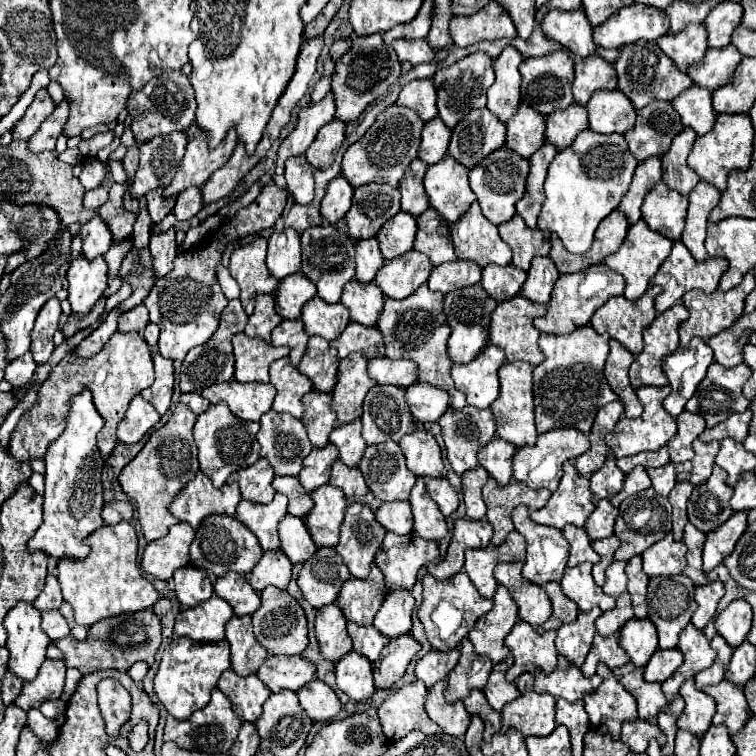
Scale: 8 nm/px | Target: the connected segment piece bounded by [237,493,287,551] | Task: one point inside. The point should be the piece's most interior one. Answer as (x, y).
(263, 520)

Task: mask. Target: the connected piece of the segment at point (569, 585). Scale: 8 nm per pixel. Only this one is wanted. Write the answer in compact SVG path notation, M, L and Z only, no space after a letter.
M581 563L577 567L567 567L561 579L563 593L579 605L581 611L591 611L593 607L601 607L603 611L611 611L615 607L615 599L605 595L599 585L595 585L591 577L591 563Z

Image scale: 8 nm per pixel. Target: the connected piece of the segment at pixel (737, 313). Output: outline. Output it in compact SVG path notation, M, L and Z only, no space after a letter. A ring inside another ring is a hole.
M749 271L749 273L745 273L745 277L743 277L743 281L737 285L737 287L733 287L733 289L729 289L729 291L713 291L713 293L703 293L703 291L687 291L685 295L683 295L683 305L689 309L689 319L681 325L681 329L679 329L679 337L681 337L681 347L687 347L689 345L689 341L691 341L691 337L701 337L701 339L709 339L709 337L713 337L713 335L717 335L719 331L723 331L723 329L727 329L727 327L731 327L731 323L737 319L737 317L741 317L743 315L743 301L745 301L745 297L747 297L747 293L751 293L755 289L755 277L753 277L753 273Z

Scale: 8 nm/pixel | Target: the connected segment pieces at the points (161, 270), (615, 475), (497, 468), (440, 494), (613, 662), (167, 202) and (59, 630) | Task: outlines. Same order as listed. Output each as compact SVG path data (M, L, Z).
M169 229L163 235L153 233L149 251L153 257L153 273L155 279L165 277L173 269L173 259L177 257L177 243L175 243L175 229Z
M609 453L605 465L591 477L591 491L593 491L593 503L601 499L611 499L615 493L621 491L625 481L625 475L615 465L615 455Z
M493 437L483 449L479 449L479 465L489 471L493 479L497 479L499 485L507 485L511 481L513 473L513 455L515 445L501 437Z
M427 477L425 483L427 483L427 493L431 495L431 499L439 505L441 513L445 517L449 517L459 505L457 493L451 487L451 483L447 479L433 479L433 477Z
M613 633L611 637L595 635L593 647L591 647L585 663L581 665L583 675L585 677L593 677L595 675L595 667L597 667L599 661L603 661L609 669L617 669L617 667L621 667L621 665L625 665L629 661L627 653L619 645L619 633Z
M159 189L147 193L145 199L147 199L147 211L149 211L149 217L151 217L153 223L161 223L161 219L173 209L173 203L175 203L175 199L163 199Z
M43 611L43 631L49 635L51 641L57 641L57 639L63 639L69 635L69 625L67 621L63 619L63 615L59 611Z

